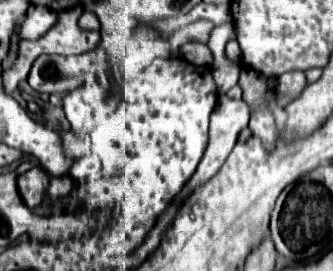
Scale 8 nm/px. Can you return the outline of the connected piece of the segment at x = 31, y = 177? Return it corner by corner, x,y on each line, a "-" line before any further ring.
34,166
28,172
24,172
24,174
18,176
18,192
20,192
22,200
30,208
34,208
34,206
38,206
44,200
48,182
50,182
48,172
42,170
42,168
38,168
38,166

